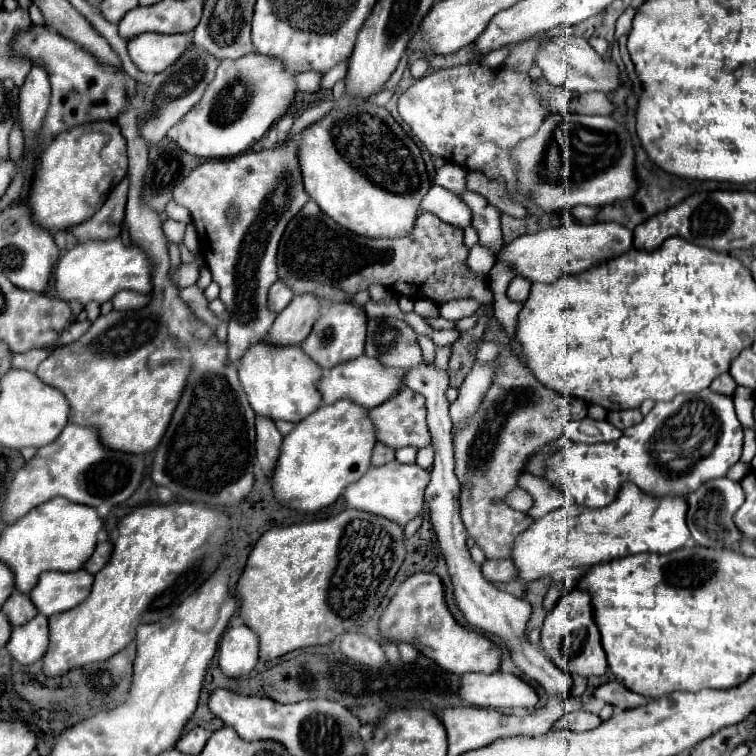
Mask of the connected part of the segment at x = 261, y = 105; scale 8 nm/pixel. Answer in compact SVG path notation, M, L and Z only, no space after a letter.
M242 56L240 60L222 60L216 78L206 88L202 100L178 122L168 130L168 138L176 142L184 152L198 156L198 158L228 158L240 152L246 152L254 142L258 142L264 132L278 120L296 94L294 74L290 74L280 60L272 60L270 56Z

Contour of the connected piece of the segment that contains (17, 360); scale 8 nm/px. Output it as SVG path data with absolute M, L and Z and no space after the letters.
M40 348L40 350L30 350L26 354L16 354L12 360L12 368L18 368L18 370L28 370L28 372L36 372L38 364L50 354L48 348Z

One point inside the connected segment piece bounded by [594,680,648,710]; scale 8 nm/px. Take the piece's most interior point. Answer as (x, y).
(615, 692)

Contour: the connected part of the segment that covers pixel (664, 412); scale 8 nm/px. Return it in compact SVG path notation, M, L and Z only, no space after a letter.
M710 388L698 394L680 394L672 402L654 404L648 416L624 430L620 440L608 444L568 444L562 452L548 458L544 478L554 486L562 488L576 504L598 508L610 504L624 480L638 484L644 492L652 492L658 496L664 494L690 494L704 480L726 476L728 468L736 464L742 456L742 424L736 416L734 402L728 396L716 394Z

